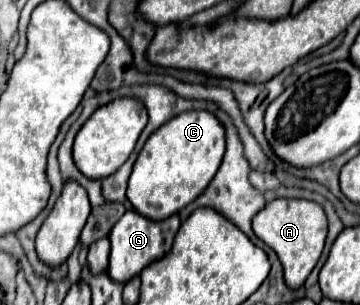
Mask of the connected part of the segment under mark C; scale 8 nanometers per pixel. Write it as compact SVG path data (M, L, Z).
M190 110L162 124L144 144L128 182L128 200L150 220L164 220L190 204L214 178L226 152L222 122L208 110Z

